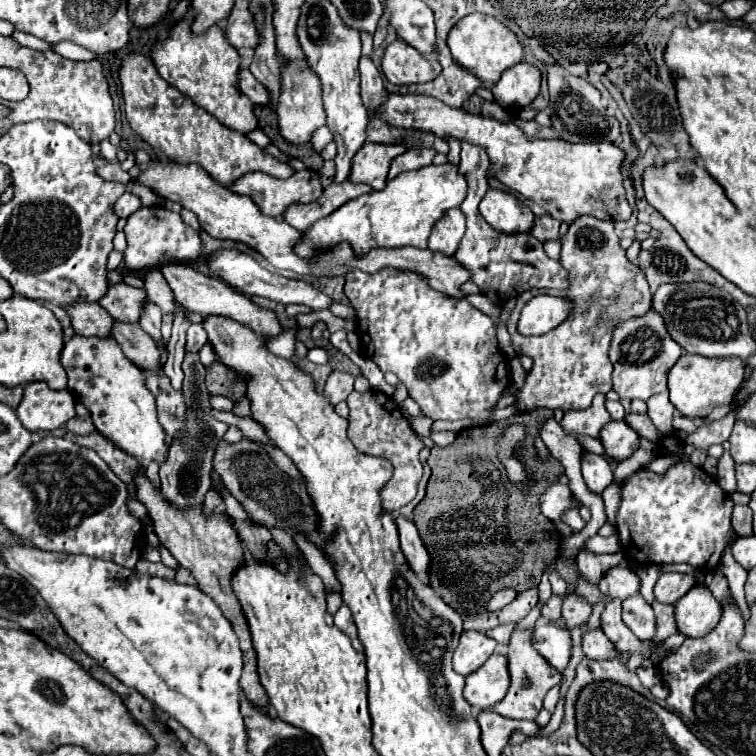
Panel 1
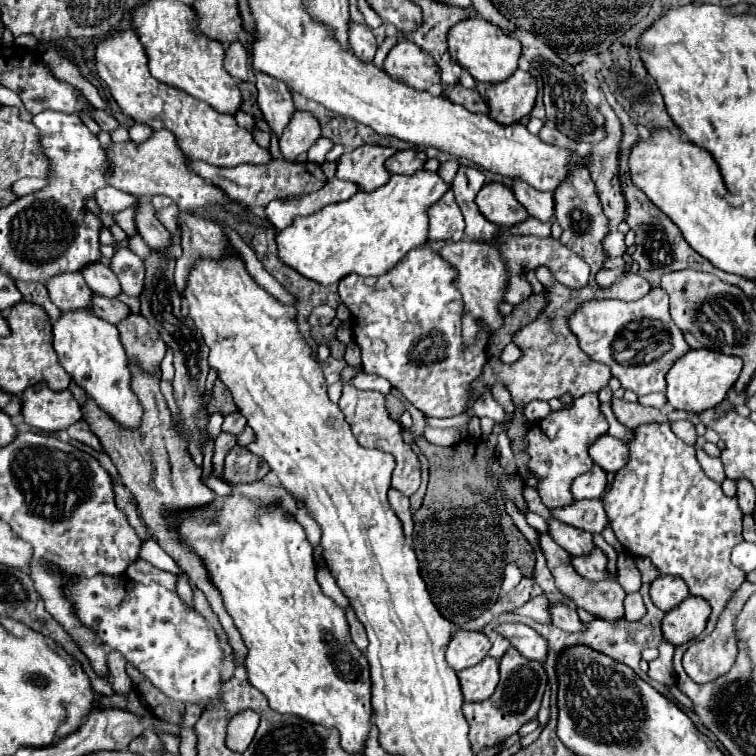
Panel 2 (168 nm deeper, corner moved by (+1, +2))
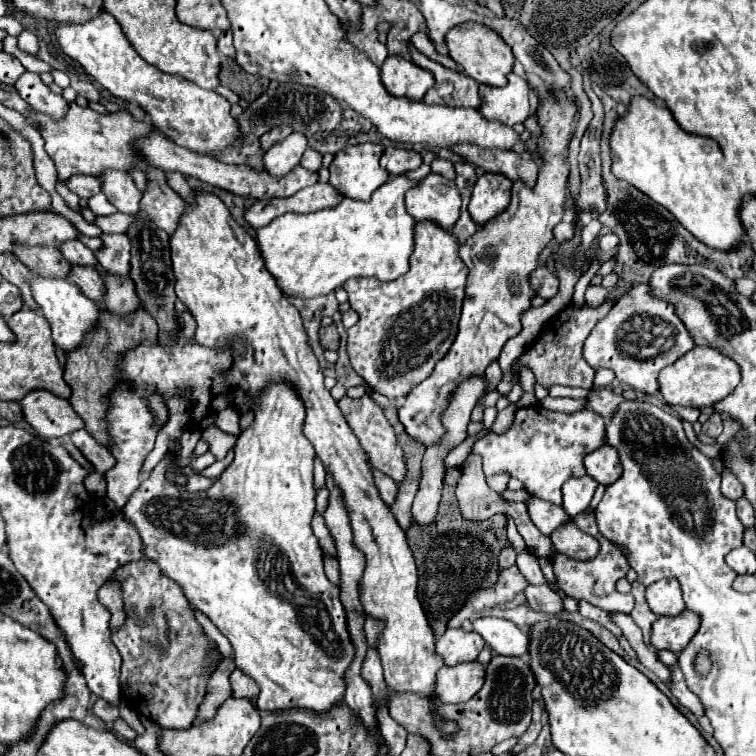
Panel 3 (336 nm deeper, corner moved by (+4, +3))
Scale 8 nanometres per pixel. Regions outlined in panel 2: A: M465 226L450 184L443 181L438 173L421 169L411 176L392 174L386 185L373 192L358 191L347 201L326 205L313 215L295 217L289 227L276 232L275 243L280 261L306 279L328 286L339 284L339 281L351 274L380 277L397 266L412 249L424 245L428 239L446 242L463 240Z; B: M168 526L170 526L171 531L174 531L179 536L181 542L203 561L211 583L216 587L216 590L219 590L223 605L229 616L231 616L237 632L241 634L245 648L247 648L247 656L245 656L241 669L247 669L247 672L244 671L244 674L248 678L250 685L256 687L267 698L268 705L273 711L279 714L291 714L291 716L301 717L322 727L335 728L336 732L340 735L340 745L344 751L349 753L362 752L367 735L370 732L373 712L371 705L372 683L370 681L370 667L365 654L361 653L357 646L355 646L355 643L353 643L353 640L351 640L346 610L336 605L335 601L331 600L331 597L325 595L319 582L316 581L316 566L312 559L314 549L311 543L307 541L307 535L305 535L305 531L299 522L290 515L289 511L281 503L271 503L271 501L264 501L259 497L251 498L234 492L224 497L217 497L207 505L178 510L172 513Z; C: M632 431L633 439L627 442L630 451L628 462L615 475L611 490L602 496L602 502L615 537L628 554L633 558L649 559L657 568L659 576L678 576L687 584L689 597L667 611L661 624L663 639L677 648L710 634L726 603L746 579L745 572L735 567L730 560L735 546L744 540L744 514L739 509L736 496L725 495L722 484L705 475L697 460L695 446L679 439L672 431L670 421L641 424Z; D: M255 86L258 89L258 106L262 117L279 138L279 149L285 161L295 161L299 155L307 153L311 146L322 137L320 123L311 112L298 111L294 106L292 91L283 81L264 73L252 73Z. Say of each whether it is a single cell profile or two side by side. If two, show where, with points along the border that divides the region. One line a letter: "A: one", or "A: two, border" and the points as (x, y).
A: two, border (449, 187), (426, 210), (428, 238)
B: one
C: two, border (689, 594), (699, 596), (710, 607), (703, 634)
D: two, border (296, 110), (291, 115), (279, 138)

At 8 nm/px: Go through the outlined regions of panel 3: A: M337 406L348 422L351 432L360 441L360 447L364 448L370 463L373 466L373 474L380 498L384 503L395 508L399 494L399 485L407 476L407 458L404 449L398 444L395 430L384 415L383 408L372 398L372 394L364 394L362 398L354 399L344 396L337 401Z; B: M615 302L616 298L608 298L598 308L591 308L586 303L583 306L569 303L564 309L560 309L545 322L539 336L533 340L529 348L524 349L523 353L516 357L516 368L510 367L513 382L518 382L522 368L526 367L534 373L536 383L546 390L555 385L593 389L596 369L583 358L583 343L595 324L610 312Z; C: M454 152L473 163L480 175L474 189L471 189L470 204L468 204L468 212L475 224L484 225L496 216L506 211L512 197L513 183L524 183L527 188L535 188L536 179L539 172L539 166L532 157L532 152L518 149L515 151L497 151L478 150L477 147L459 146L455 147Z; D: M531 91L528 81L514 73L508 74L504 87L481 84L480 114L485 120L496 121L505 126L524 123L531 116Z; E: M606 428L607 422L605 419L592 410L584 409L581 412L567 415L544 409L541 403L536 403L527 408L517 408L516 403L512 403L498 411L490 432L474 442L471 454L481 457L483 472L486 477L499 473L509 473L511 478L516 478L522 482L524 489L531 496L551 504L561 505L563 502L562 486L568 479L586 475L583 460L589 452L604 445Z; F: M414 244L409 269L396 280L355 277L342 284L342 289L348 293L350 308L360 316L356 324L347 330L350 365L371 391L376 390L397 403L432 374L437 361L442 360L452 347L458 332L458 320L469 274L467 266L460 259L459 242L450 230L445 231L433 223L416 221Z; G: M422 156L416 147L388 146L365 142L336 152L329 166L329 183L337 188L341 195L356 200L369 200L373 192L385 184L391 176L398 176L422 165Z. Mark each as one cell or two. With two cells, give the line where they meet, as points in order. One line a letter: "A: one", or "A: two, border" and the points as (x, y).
A: two, border (373, 469), (379, 469), (398, 485)
B: one
C: two, border (480, 172), (485, 171), (504, 175), (512, 183)
D: one
E: two, border (517, 408), (513, 422), (504, 433), (490, 432)
F: one
G: two, border (385, 148), (378, 162), (391, 175)

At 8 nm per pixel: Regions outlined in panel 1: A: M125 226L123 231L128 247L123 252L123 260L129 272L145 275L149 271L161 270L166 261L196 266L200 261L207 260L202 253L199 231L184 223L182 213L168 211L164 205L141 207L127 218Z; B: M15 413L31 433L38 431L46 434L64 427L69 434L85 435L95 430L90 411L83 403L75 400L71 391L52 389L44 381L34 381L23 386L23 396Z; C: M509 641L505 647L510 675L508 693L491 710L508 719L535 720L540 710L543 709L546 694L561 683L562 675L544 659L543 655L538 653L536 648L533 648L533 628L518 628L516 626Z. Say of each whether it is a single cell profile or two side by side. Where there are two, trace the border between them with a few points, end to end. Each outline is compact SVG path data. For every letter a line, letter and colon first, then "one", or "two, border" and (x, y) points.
A: one
B: two, border (75, 400), (75, 414), (64, 426)
C: one

